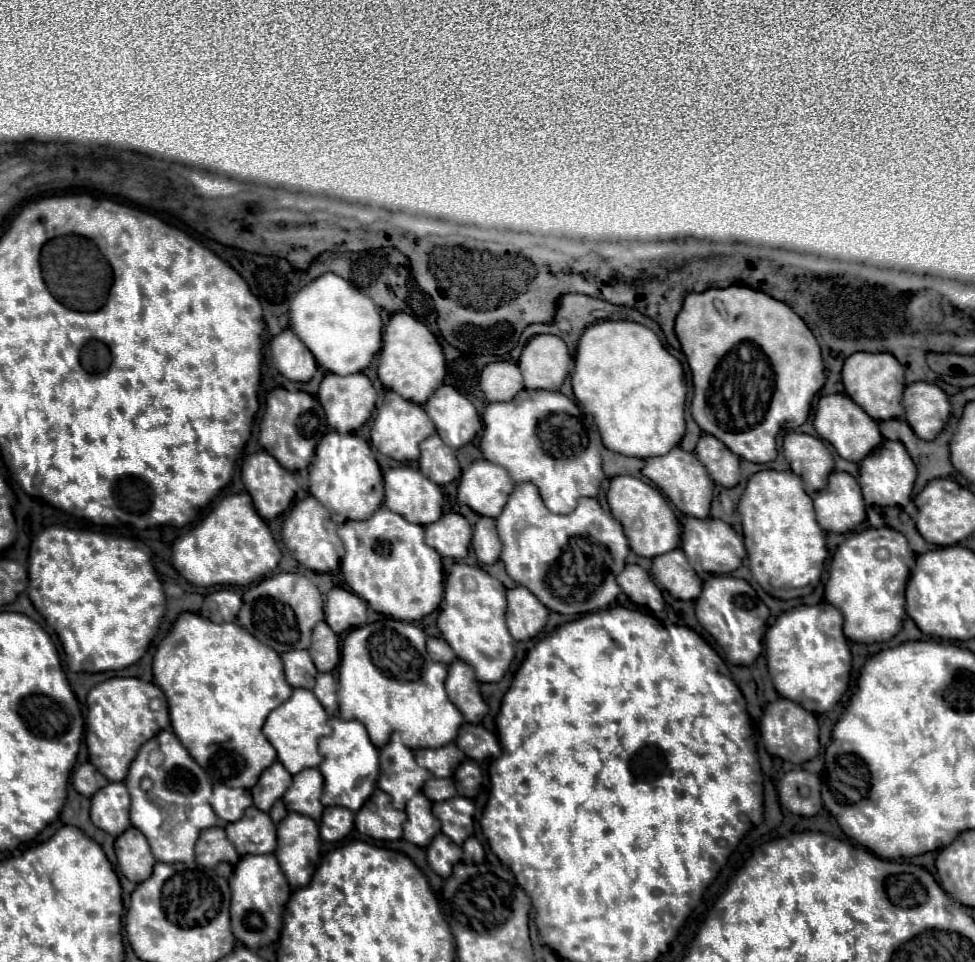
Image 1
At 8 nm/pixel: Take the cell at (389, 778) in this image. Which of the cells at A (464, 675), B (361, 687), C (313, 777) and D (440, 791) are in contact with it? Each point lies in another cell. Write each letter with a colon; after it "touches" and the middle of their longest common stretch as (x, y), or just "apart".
A: apart
B: touches (401, 741)
C: apart
D: touches (425, 783)

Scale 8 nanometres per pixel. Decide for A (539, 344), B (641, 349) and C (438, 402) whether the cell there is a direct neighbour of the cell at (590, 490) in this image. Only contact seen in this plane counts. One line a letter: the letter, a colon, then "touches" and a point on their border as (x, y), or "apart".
A: touches (541, 388)
B: touches (597, 433)
C: touches (481, 423)

